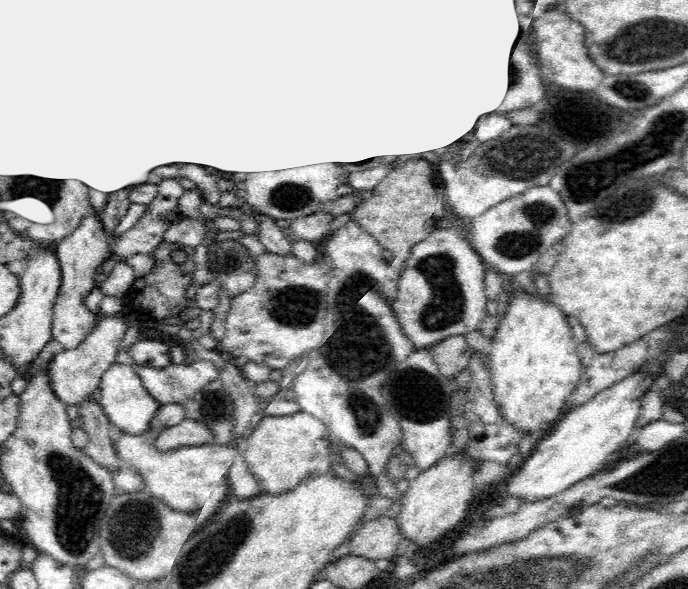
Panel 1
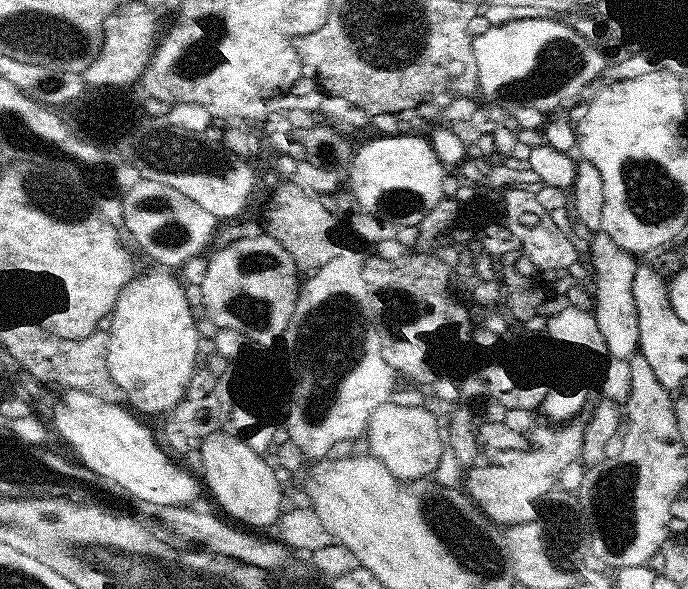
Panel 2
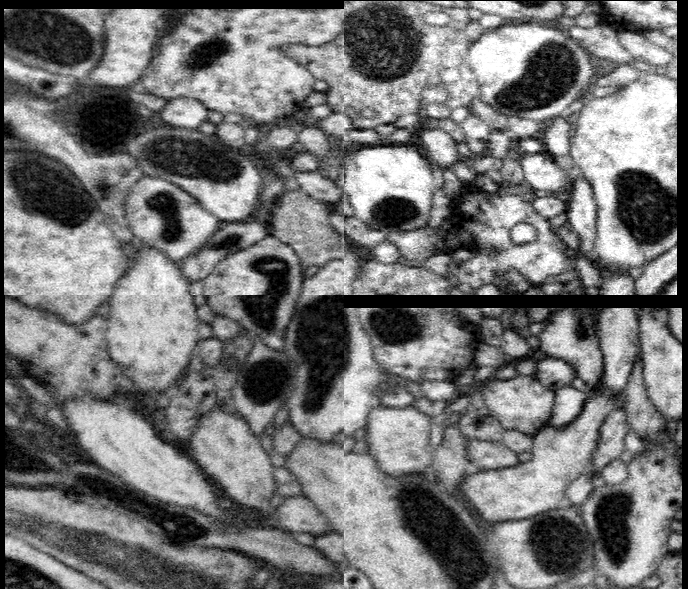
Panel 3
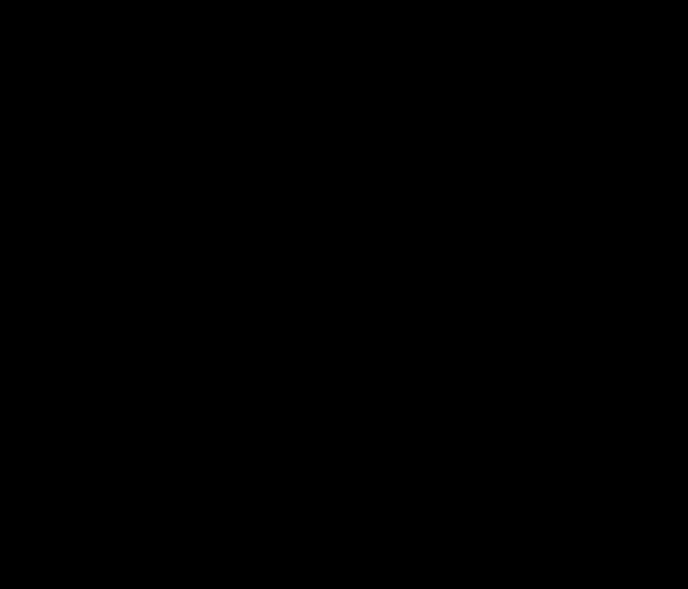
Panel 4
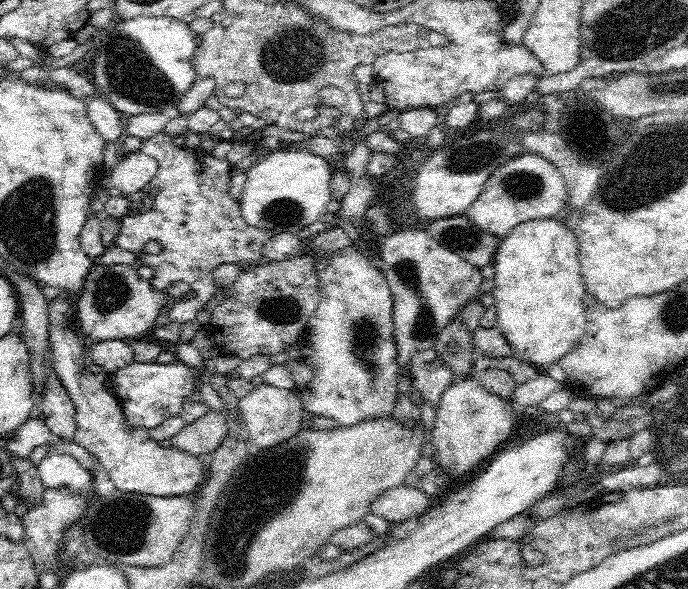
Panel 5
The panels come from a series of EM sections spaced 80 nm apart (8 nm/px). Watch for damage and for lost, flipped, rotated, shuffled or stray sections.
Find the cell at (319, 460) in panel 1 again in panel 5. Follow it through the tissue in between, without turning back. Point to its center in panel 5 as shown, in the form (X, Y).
(272, 416)

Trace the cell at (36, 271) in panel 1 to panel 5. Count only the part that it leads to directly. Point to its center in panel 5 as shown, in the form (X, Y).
(3, 397)

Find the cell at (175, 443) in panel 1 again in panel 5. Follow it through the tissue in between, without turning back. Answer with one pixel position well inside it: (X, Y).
(202, 437)

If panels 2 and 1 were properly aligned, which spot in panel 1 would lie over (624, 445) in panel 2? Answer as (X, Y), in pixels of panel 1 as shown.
(65, 440)

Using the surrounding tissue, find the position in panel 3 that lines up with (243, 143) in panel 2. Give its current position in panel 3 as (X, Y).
(241, 144)

